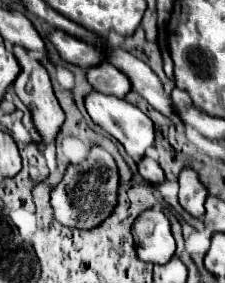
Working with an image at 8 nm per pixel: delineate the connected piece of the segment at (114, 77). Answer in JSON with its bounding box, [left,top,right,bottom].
[86,63,132,97]

